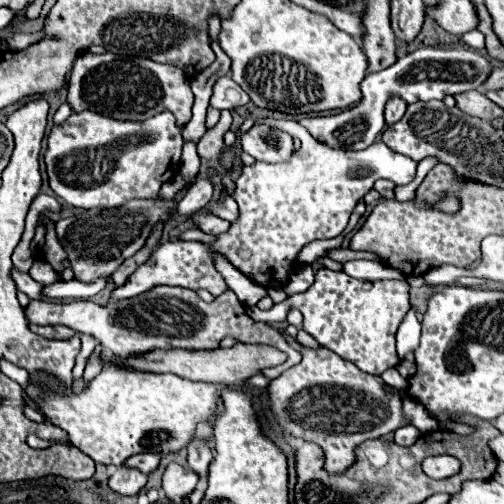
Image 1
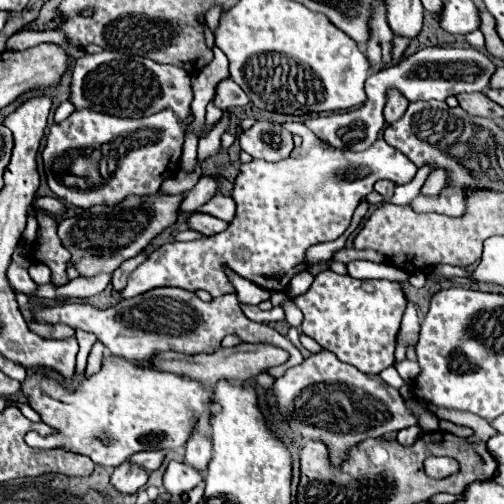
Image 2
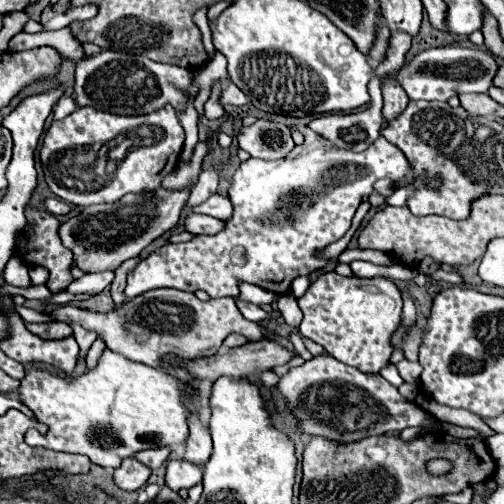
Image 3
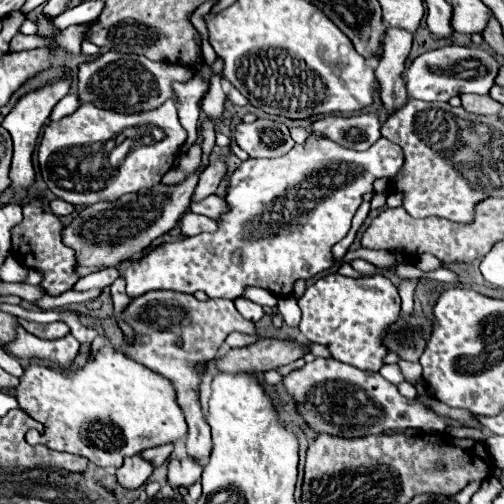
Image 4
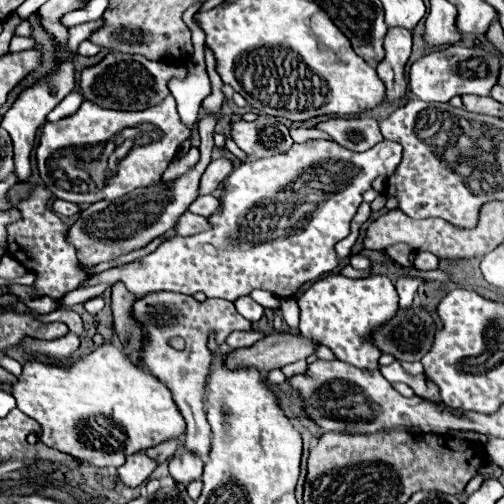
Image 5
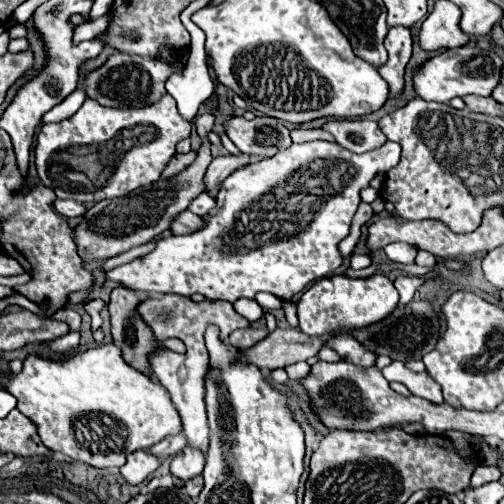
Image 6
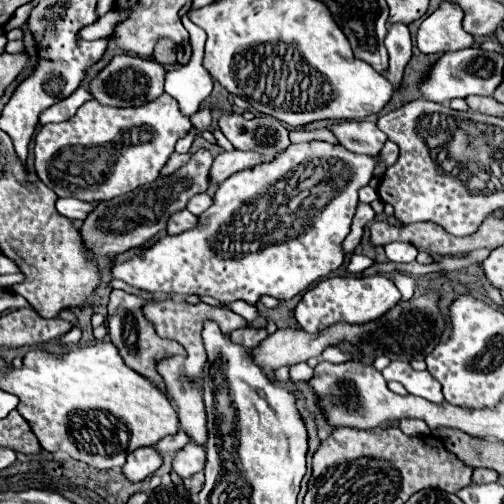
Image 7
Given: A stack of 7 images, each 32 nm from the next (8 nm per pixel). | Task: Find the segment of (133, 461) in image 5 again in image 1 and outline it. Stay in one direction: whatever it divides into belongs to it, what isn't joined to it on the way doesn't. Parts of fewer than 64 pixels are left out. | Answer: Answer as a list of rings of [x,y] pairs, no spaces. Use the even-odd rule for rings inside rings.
[[[122,464],[112,476],[110,476],[110,488],[122,496],[136,496],[144,484],[148,480],[148,474],[136,470],[136,468],[128,468],[126,464]]]

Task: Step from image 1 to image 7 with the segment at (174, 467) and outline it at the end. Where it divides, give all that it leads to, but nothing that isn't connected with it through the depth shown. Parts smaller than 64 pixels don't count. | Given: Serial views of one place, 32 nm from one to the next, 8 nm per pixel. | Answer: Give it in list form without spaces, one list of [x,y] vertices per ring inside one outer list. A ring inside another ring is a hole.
[[[190,442],[180,452],[176,452],[174,462],[172,462],[172,470],[178,476],[188,478],[188,476],[200,472],[204,468],[204,462],[206,462],[206,450],[204,450],[204,446],[196,444],[196,442]]]

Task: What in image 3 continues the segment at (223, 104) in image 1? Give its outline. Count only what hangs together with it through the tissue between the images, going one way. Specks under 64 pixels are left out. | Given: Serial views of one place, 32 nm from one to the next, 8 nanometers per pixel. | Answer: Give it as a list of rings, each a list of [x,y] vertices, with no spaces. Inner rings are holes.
[[[228,84],[226,90],[222,90],[222,104],[234,104],[234,106],[244,106],[248,103],[248,98],[242,94],[242,90],[234,84]]]

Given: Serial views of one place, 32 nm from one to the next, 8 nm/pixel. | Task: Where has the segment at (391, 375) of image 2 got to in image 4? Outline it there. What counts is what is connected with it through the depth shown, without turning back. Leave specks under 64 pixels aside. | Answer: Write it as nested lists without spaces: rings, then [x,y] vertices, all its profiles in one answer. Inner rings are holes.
[[[388,364],[388,366],[382,366],[382,368],[380,368],[380,374],[382,374],[388,382],[392,382],[392,384],[400,384],[400,382],[404,382],[404,380],[406,380],[406,378],[404,378],[404,374],[400,372],[398,364]]]

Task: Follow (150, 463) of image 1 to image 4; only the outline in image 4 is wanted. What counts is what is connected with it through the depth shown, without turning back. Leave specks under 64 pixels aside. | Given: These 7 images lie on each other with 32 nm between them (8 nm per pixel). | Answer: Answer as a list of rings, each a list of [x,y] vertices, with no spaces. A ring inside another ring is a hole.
[[[162,444],[162,446],[156,446],[156,448],[144,450],[142,456],[148,458],[154,466],[160,466],[160,464],[164,464],[164,462],[170,458],[172,450],[174,450],[174,444]]]

